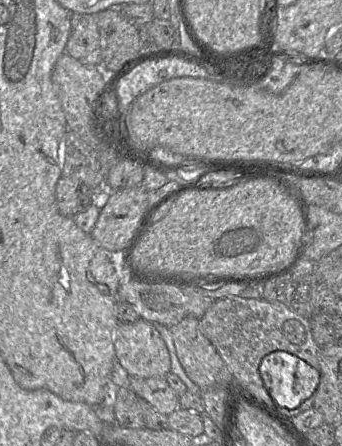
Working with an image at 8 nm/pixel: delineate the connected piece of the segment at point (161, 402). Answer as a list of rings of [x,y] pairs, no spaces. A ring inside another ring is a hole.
[[[131,377],[129,387],[158,412],[169,415],[179,408],[178,396],[166,378]]]

